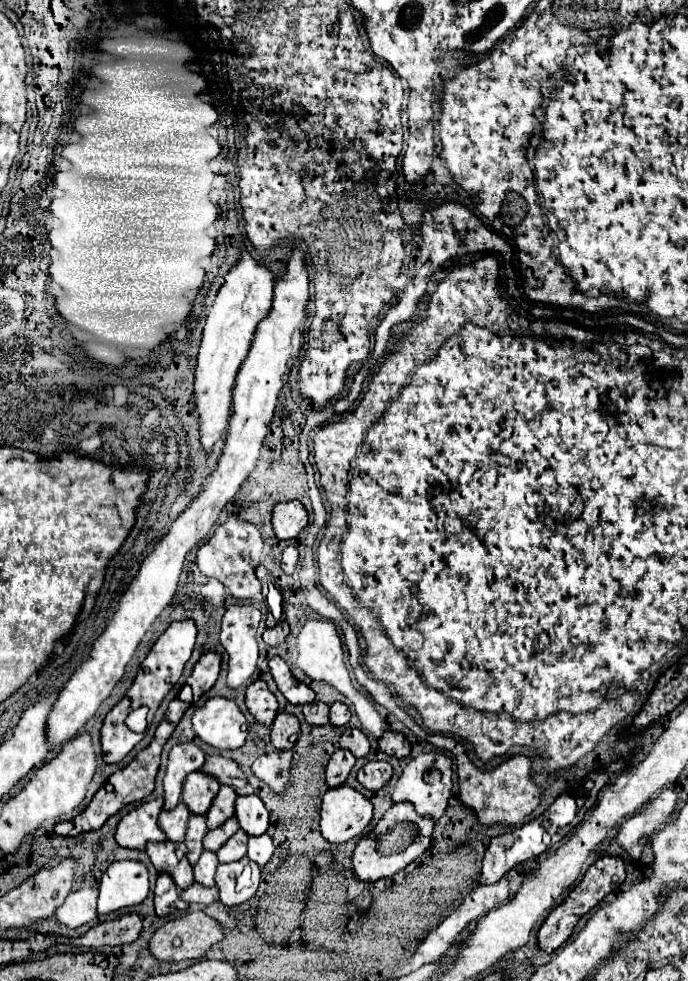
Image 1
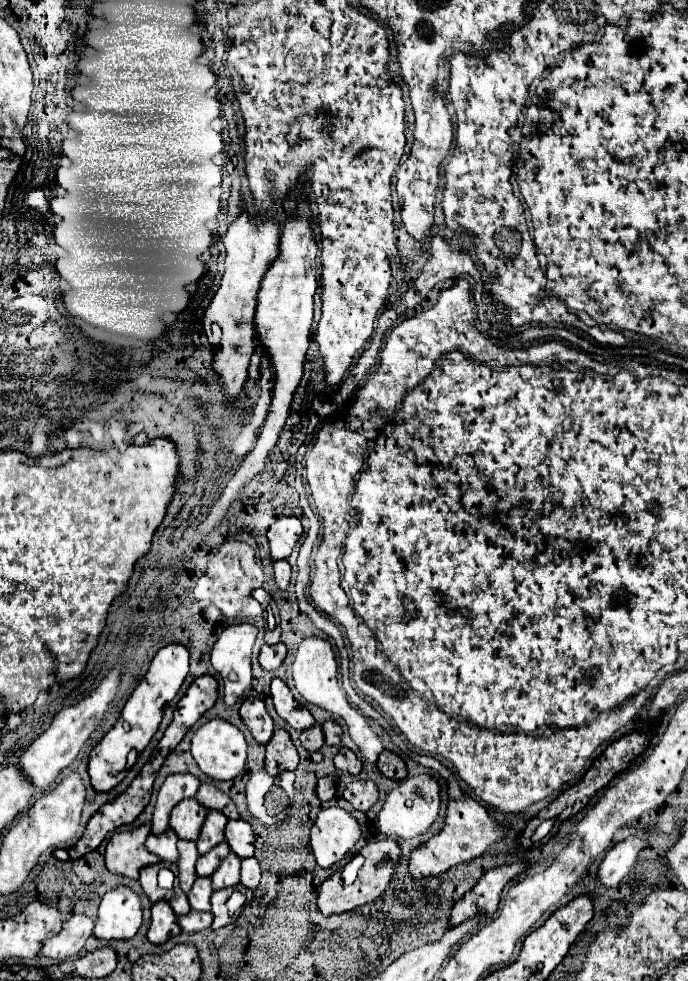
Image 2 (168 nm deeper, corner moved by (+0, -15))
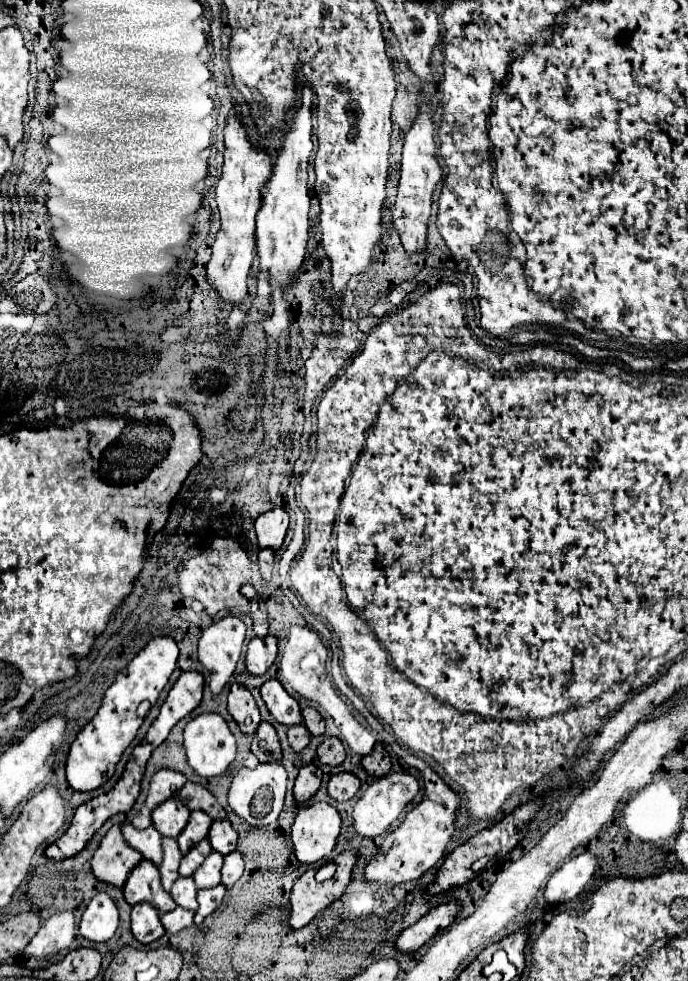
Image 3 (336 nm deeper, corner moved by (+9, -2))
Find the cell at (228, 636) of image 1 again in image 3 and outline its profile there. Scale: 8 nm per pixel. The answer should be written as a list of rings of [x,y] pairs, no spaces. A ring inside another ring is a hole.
[[[228,615],[212,623],[202,633],[198,641],[198,659],[210,671],[212,693],[220,693],[234,675],[244,635],[246,623],[236,615]]]

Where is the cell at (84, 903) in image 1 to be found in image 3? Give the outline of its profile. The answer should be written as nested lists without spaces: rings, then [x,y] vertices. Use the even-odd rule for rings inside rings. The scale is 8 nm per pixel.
[[[58,911],[42,923],[40,931],[30,939],[30,943],[24,951],[32,957],[44,959],[44,957],[56,955],[58,951],[68,949],[74,941],[74,935],[76,935],[74,913],[72,911]]]

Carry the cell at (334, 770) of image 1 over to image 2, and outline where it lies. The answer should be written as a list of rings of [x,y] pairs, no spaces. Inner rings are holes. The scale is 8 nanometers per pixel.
[[[325,776],[325,778],[321,778],[321,780],[317,782],[317,788],[315,788],[317,798],[323,800],[323,802],[333,800],[333,796],[335,796],[335,782],[337,782],[335,776]]]

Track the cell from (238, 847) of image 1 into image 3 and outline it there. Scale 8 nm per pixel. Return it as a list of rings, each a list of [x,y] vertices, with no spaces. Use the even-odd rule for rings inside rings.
[[[212,851],[204,863],[196,869],[196,873],[192,875],[196,881],[198,889],[208,889],[208,887],[216,887],[220,883],[220,869],[224,863],[224,855],[218,855],[218,851]]]

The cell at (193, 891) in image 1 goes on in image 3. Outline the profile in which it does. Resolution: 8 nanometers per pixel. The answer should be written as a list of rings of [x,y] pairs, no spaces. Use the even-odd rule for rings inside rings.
[[[176,907],[170,913],[162,913],[160,919],[162,919],[162,925],[166,927],[168,933],[178,933],[180,929],[184,929],[184,927],[188,927],[188,925],[194,923],[194,911]]]

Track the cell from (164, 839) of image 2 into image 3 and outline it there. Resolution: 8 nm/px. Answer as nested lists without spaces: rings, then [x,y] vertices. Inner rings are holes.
[[[126,823],[122,827],[122,833],[124,833],[126,843],[130,843],[130,847],[138,849],[144,855],[144,859],[150,859],[156,865],[160,865],[162,855],[164,855],[162,835],[158,835],[158,829],[154,825],[146,827],[146,829],[134,829],[130,823]]]

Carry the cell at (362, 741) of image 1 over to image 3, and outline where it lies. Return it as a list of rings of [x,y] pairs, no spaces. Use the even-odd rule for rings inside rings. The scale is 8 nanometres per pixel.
[[[338,737],[324,739],[324,743],[318,747],[318,759],[320,759],[320,763],[330,765],[330,767],[340,765],[346,759],[346,751],[344,751],[342,741]]]

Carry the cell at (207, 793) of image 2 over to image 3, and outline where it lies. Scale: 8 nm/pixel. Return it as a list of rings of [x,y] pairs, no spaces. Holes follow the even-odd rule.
[[[188,781],[188,783],[180,789],[178,795],[184,799],[184,803],[188,805],[190,811],[196,811],[196,809],[206,811],[212,819],[224,819],[224,817],[226,817],[226,811],[224,811],[224,807],[216,801],[216,797],[214,797],[206,787],[202,787],[202,785],[198,785],[198,783]]]

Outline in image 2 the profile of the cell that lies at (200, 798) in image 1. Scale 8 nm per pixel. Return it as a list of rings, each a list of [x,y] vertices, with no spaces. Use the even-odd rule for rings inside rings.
[[[183,800],[173,808],[169,828],[181,840],[197,840],[205,822],[205,814],[207,810],[203,810],[203,806],[197,800]]]

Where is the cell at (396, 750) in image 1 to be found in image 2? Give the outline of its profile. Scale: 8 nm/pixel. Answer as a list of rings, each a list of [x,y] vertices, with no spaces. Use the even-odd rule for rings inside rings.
[[[383,750],[377,760],[377,768],[385,778],[391,778],[391,780],[405,780],[407,778],[405,762],[395,752]]]

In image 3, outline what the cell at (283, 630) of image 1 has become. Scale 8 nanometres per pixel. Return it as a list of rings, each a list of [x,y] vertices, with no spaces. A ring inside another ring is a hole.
[[[268,635],[266,639],[254,637],[248,643],[248,653],[246,653],[246,669],[252,675],[262,675],[266,669],[276,661],[276,637]]]

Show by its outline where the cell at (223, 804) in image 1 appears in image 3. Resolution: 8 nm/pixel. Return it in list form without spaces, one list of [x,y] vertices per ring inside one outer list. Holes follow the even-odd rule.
[[[192,811],[188,825],[180,833],[180,843],[178,843],[180,851],[186,855],[198,841],[202,841],[204,837],[208,837],[210,825],[212,825],[210,815],[206,815],[204,811]]]

